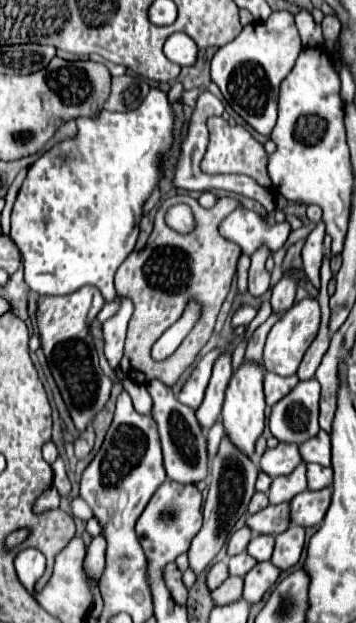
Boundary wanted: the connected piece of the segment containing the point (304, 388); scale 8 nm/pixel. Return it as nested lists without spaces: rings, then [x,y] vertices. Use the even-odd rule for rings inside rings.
[[[317,379],[299,381],[299,385],[273,405],[269,429],[277,441],[297,443],[311,439],[319,431],[319,383]]]

